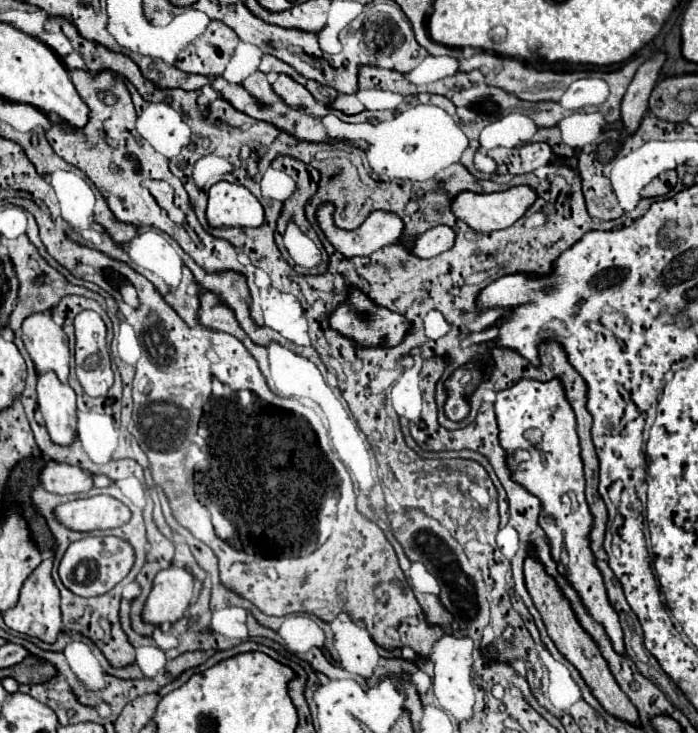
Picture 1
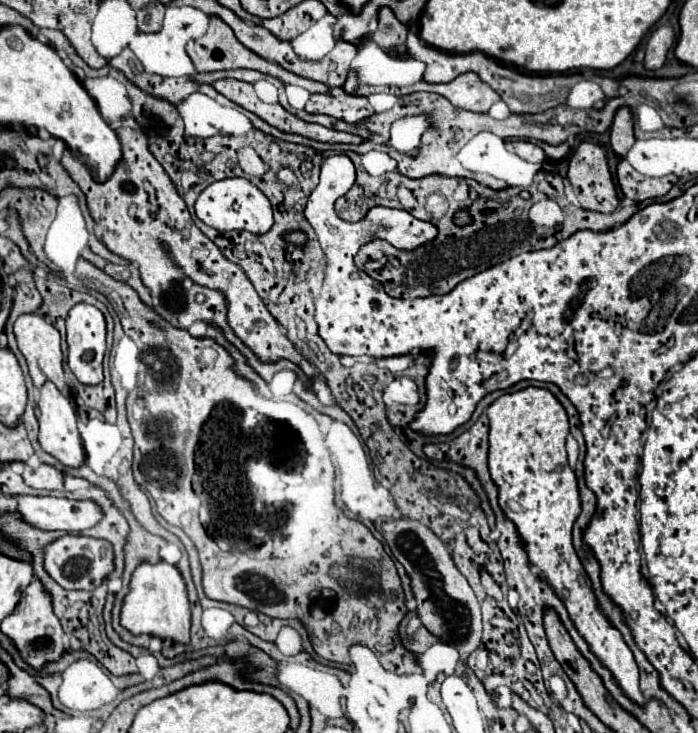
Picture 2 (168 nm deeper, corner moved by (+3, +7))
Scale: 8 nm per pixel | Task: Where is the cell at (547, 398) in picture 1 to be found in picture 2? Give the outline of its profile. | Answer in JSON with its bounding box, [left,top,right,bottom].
[486,388,646,706]

